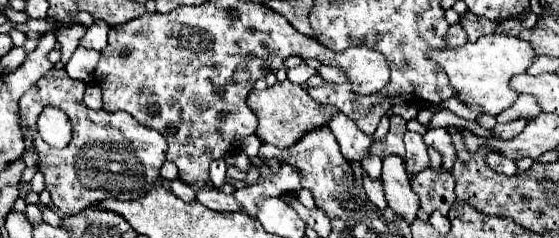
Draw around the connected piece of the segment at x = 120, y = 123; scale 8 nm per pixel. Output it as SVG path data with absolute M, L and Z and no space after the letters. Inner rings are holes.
M50 70L44 78L40 78L22 98L20 98L20 124L26 124L32 130L32 140L34 148L38 152L38 168L46 178L46 190L52 194L54 206L64 212L64 214L78 214L80 210L102 202L106 198L112 200L132 200L140 198L144 192L148 192L160 178L160 168L166 162L166 140L160 132L146 128L138 124L128 112L106 112L106 110L90 110L84 106L82 96L84 96L86 84L82 80L74 80L66 74L66 70ZM54 104L62 108L68 118L72 120L72 142L64 148L50 148L38 134L36 130L36 120L38 114L42 112L44 106Z

